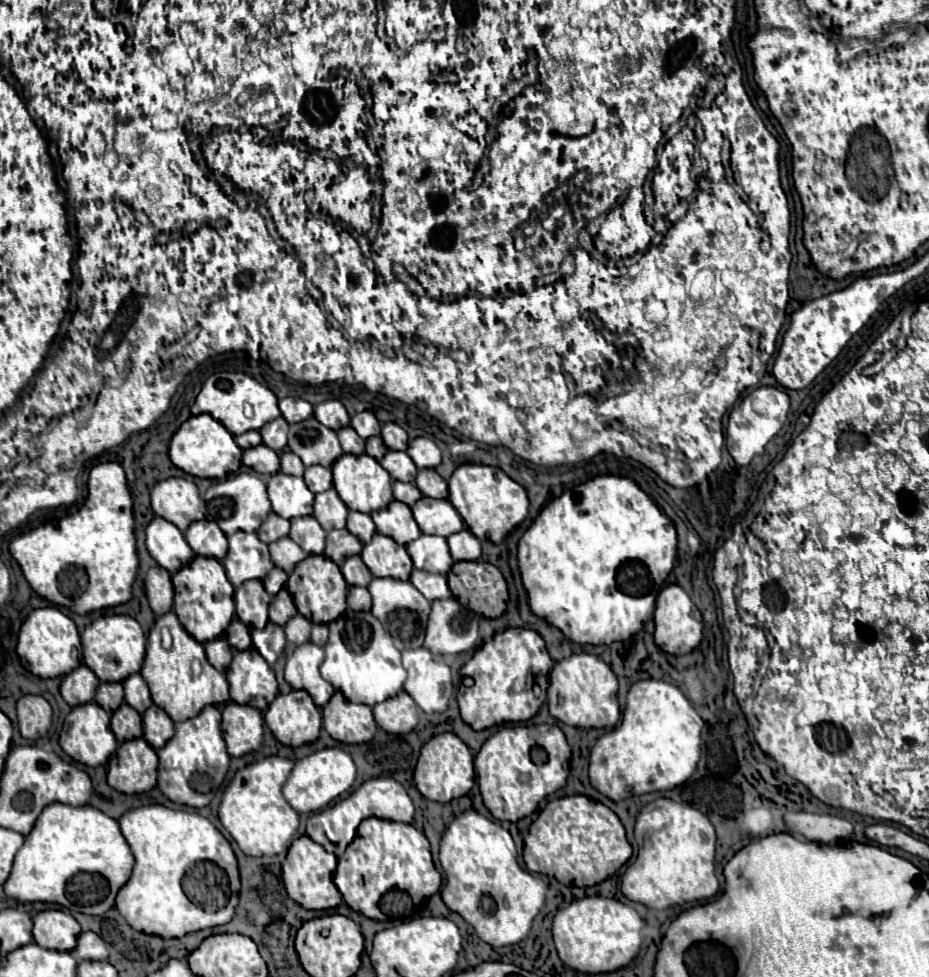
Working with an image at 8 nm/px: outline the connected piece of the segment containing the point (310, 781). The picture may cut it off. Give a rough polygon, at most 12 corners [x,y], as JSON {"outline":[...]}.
{"outline":[[339,747],[299,759],[283,787],[297,813],[349,791],[355,763]]}

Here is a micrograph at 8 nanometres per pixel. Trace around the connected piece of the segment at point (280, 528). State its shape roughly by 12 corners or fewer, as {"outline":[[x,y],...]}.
{"outline":[[271,511],[257,529],[263,543],[289,535],[289,521]]}

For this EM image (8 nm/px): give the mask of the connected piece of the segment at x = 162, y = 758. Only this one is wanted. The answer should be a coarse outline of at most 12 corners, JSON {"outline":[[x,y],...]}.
{"outline":[[221,711],[175,723],[157,787],[205,807],[229,769]]}

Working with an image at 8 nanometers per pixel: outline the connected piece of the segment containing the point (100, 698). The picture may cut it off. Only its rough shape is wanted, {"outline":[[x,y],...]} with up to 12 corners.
{"outline":[[101,683],[95,703],[113,713],[123,703],[121,683]]}

